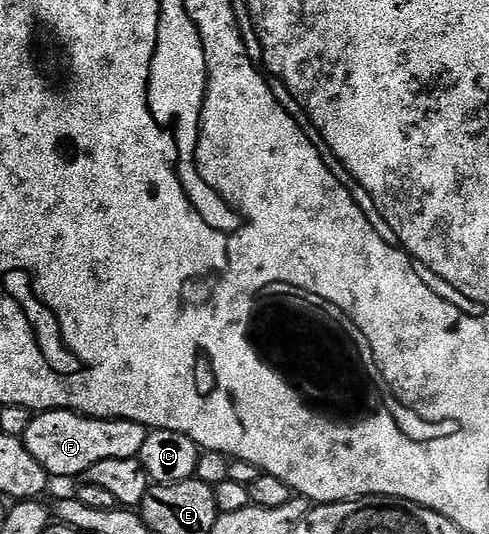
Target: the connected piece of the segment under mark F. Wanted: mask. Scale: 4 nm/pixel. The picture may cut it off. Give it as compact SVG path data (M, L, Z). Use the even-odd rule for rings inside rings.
M46 410L33 416L30 428L26 428L23 439L30 456L34 456L34 460L38 460L38 464L42 464L42 468L46 468L46 472L53 479L79 479L90 468L94 468L98 460L126 460L137 457L142 444L146 444L148 432L149 427L121 418L89 418L77 414L75 410Z

